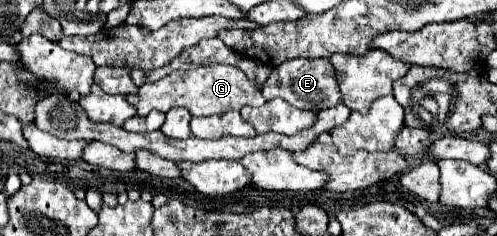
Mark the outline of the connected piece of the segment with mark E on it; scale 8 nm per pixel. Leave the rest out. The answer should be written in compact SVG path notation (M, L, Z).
M296 58L296 60L282 62L280 66L276 66L272 70L270 78L262 84L262 94L264 94L266 100L284 98L292 106L312 110L312 112L318 112L318 110L324 110L324 108L330 108L330 106L336 106L336 104L342 102L342 94L340 94L338 82L334 78L332 64L328 60Z

